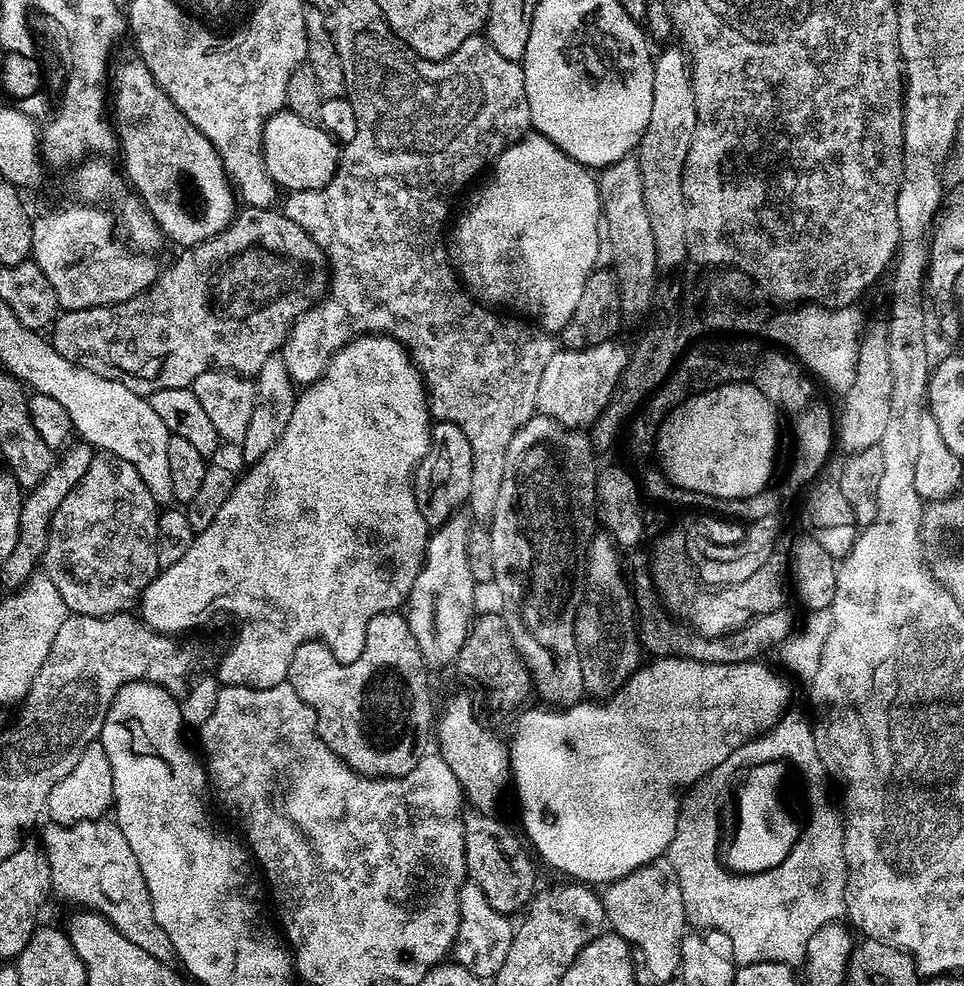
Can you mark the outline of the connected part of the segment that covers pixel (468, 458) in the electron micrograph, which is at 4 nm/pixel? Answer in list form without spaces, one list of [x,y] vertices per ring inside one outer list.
[[[445,420],[433,423],[428,452],[414,469],[414,491],[418,510],[430,526],[445,524],[468,503],[472,489],[472,451],[466,434],[456,424]]]

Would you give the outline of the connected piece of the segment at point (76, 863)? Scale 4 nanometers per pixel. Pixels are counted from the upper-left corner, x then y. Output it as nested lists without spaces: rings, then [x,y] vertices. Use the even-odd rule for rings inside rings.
[[[101,818],[77,824],[45,823],[42,851],[48,859],[52,892],[69,900],[84,910],[105,916],[134,946],[142,946],[146,954],[158,958],[163,964],[172,964],[174,953],[166,930],[158,926],[154,918],[154,906],[150,902],[150,890],[146,890],[146,878],[142,878],[142,866],[126,842],[115,819]]]

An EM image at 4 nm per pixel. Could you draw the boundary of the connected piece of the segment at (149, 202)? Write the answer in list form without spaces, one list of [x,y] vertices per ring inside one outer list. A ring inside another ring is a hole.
[[[139,59],[128,60],[117,68],[115,65],[110,76],[110,116],[114,121],[118,153],[124,159],[124,168],[128,171],[127,183],[134,189],[135,195],[144,201],[149,214],[155,218],[156,225],[167,239],[169,236],[179,246],[191,246],[214,238],[228,228],[238,211],[238,200],[224,172],[220,153],[176,109],[168,95],[156,85],[150,70]]]

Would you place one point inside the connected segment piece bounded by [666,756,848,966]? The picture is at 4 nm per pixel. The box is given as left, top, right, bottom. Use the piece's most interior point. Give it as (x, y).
(771, 917)

